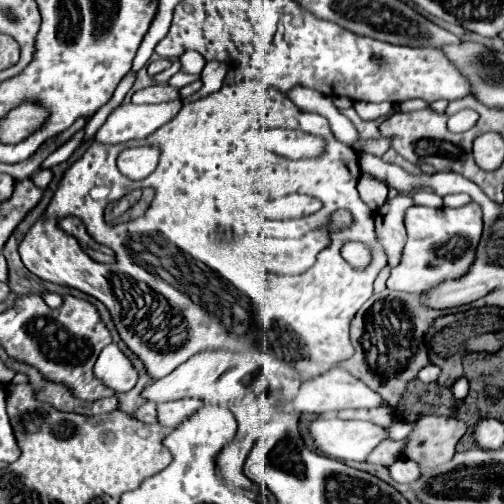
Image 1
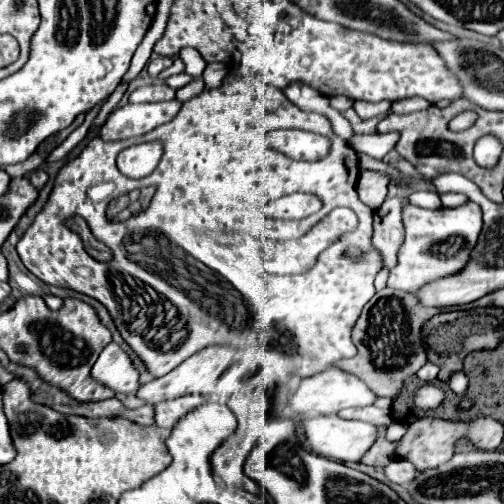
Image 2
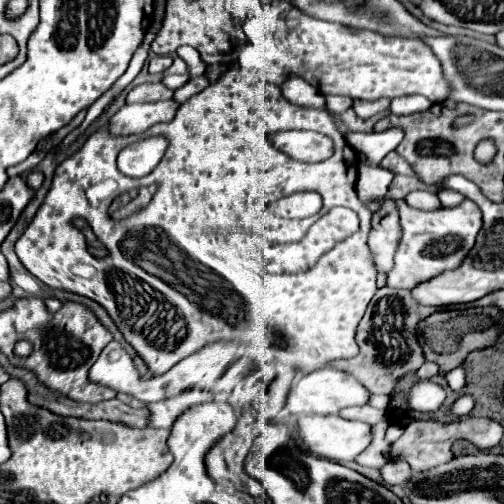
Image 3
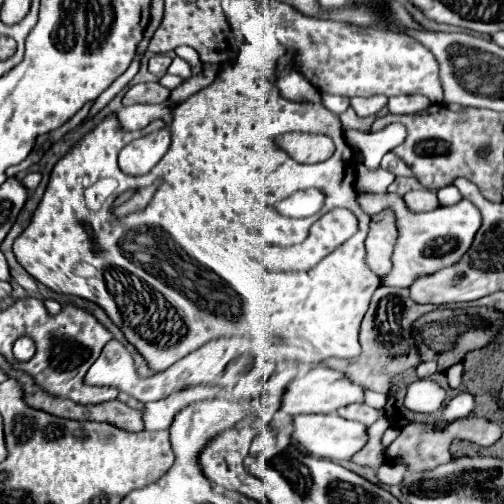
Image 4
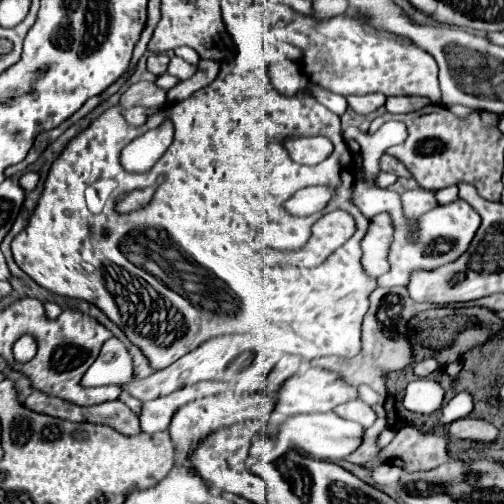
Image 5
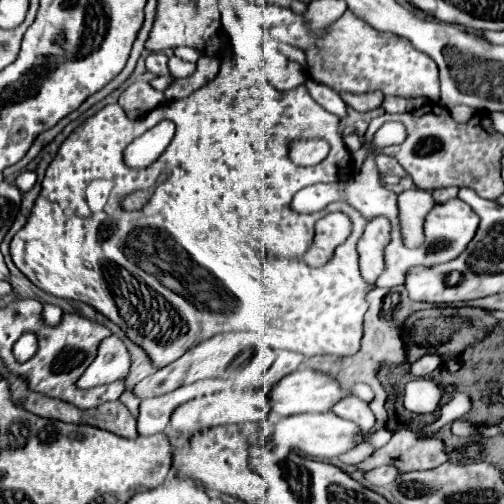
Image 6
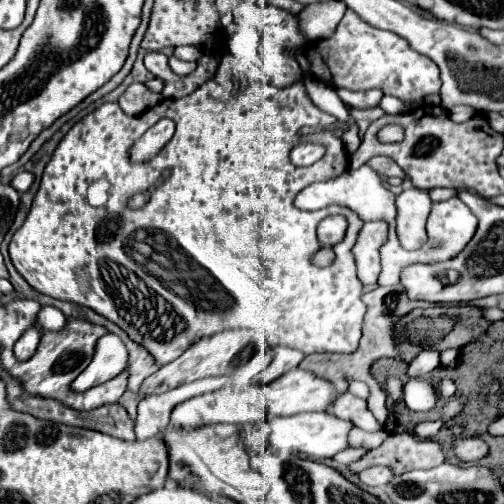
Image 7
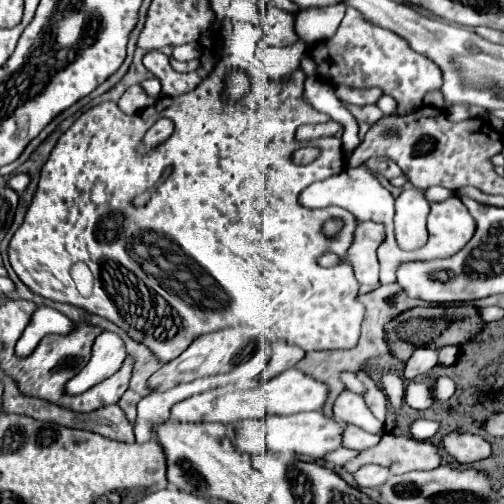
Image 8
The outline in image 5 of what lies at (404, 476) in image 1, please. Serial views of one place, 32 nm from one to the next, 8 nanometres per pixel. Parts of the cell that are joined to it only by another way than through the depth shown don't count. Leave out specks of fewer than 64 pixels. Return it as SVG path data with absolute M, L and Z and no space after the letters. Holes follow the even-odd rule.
M382 464L372 470L372 484L374 486L390 486L400 478L402 470L392 466L392 464Z

